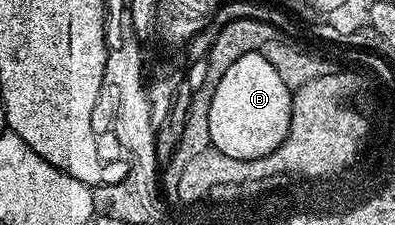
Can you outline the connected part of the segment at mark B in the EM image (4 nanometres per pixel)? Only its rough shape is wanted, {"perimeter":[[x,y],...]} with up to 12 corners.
{"perimeter":[[260,50],[215,90],[209,142],[258,159],[289,132],[292,90]]}

